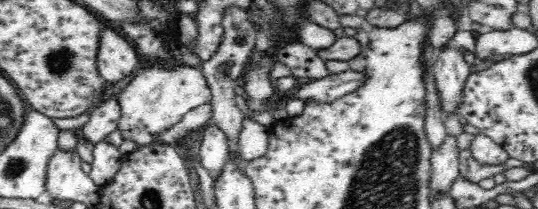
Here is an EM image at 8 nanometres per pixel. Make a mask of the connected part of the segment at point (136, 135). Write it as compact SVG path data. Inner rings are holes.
M170 63L169 65L143 68L121 91L119 106L121 117L118 129L123 139L131 139L137 145L146 146L155 142L155 133L177 123L191 109L211 104L211 86L199 66Z

